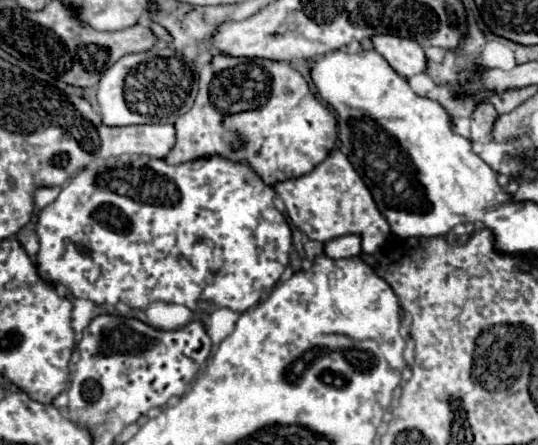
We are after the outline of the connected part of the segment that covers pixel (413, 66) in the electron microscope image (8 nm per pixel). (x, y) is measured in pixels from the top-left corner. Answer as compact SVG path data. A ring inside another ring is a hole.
M374 35L372 43L374 49L388 61L388 65L406 79L426 69L426 55L412 39L398 35Z

